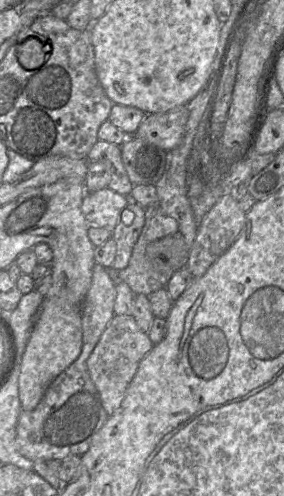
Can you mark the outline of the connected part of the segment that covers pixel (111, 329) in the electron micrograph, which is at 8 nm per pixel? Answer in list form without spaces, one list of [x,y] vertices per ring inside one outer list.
[[[115,315],[108,323],[87,360],[90,377],[99,392],[108,416],[113,415],[121,406],[128,385],[135,376],[141,361],[153,346],[148,334],[138,327],[132,315]]]

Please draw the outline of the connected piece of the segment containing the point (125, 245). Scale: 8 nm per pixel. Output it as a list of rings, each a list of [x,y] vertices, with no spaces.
[[[134,201],[123,209],[121,220],[112,230],[112,238],[116,243],[116,256],[111,266],[115,271],[127,267],[133,248],[145,225],[146,208]]]

